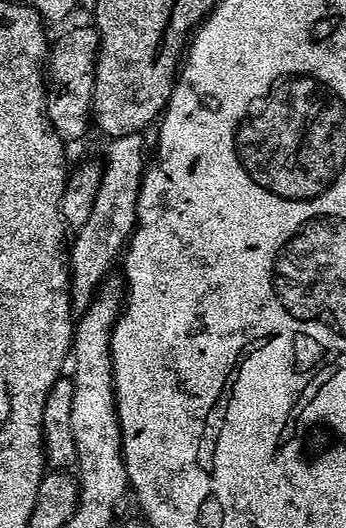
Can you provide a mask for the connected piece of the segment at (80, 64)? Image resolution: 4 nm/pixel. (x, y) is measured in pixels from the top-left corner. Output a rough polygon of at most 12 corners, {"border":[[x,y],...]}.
{"border":[[74,26],[48,50],[46,114],[63,143],[92,122],[98,32]]}

